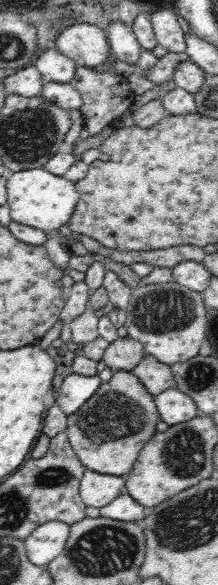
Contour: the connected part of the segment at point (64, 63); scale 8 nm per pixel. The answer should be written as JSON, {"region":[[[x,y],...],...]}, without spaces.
{"region":[[[47,49],[33,66],[39,70],[45,82],[70,83],[77,64],[58,50]]]}

